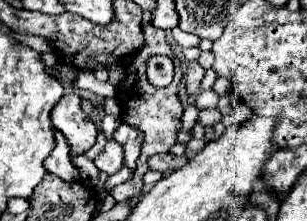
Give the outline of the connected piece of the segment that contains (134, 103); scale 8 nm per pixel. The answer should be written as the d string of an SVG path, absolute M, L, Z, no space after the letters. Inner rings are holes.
M147 26L143 28L143 34L145 34L145 50L141 50L127 66L125 70L125 80L121 82L119 86L119 102L121 102L121 96L123 96L123 114L125 114L125 122L127 124L133 124L137 128L143 130L145 134L145 142L143 142L143 148L141 148L141 156L137 160L137 170L135 170L135 176L133 180L125 182L125 184L119 184L111 190L111 196L117 200L117 202L125 202L125 200L131 200L131 198L137 198L141 192L143 192L143 174L147 172L147 160L149 156L153 154L159 154L159 152L169 152L175 144L177 144L177 134L181 132L181 116L183 116L183 106L181 106L181 100L179 100L179 84L183 79L183 69L179 66L179 60L173 56L167 40L165 40L165 32L161 28L155 28L155 26ZM157 54L163 54L163 56L169 56L173 62L175 62L175 78L173 82L165 88L165 90L155 90L155 86L149 82L147 78L147 62L151 56L157 56Z

